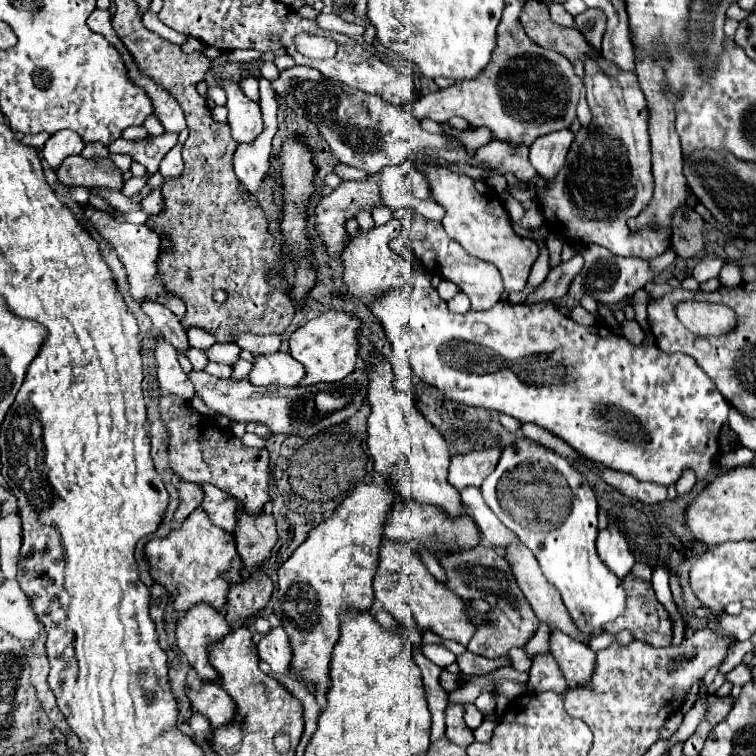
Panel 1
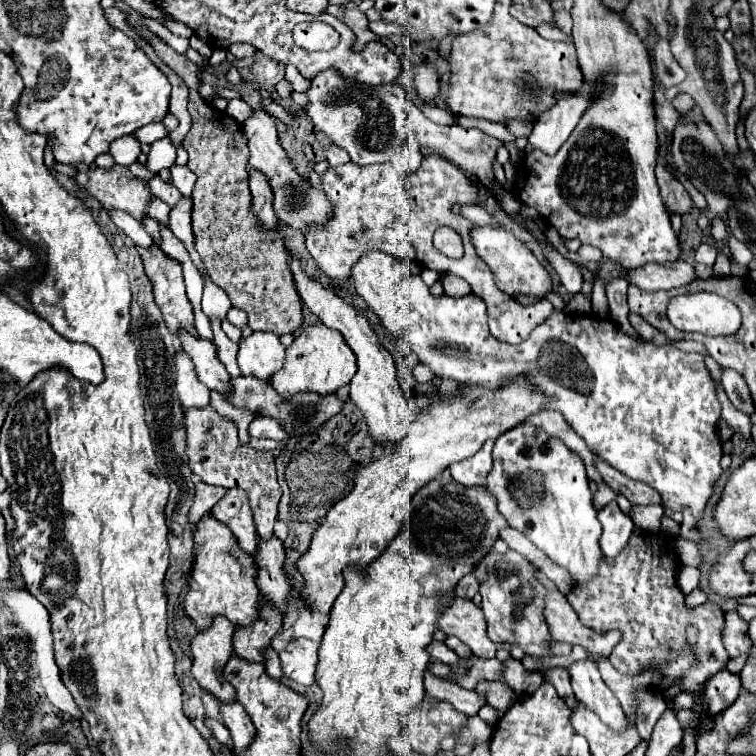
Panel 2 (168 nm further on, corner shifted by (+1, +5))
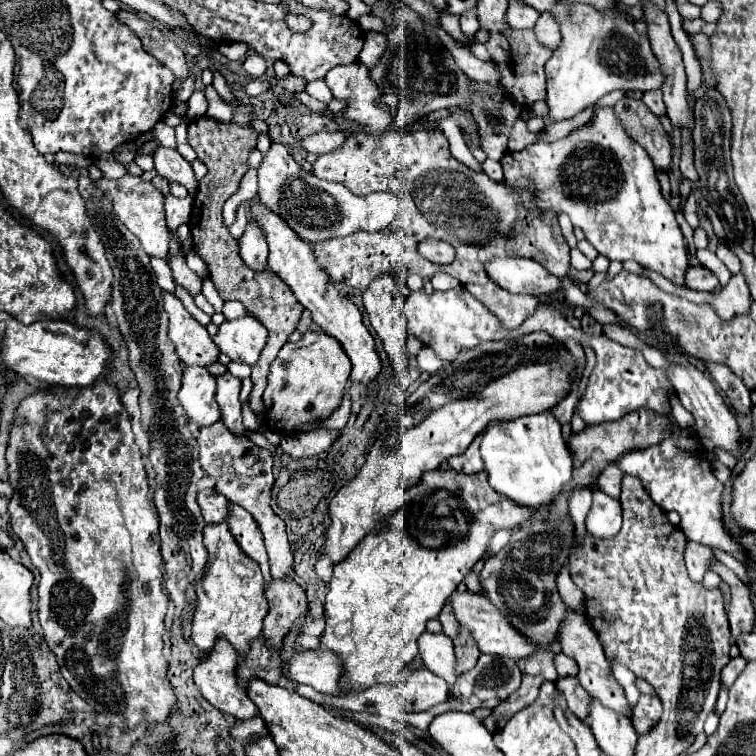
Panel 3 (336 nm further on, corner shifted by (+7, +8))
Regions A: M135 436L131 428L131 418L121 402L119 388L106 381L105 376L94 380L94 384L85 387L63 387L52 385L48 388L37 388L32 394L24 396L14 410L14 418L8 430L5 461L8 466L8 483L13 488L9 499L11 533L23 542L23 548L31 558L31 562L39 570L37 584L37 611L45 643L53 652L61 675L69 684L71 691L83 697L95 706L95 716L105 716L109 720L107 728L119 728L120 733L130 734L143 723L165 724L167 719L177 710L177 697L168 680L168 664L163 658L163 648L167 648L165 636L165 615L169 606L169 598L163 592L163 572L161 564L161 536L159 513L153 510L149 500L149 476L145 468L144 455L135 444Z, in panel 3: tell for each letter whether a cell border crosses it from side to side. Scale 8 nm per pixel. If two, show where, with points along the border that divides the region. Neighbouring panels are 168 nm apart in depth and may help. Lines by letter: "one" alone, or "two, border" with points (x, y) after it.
A: one

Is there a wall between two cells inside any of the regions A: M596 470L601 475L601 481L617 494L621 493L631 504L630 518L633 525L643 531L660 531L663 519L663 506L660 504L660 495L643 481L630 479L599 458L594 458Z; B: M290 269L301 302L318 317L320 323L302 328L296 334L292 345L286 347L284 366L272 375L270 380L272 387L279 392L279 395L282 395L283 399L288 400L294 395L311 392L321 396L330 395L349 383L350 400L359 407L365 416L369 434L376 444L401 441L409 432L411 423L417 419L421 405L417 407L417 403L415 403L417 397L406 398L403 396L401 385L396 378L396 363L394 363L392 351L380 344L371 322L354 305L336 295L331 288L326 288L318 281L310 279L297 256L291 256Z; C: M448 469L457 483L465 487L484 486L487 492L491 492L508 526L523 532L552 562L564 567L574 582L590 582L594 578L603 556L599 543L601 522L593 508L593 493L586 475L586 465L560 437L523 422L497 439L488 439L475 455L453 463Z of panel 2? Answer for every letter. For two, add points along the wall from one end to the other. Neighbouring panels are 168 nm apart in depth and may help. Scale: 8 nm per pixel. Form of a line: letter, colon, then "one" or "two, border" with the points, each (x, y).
A: two, border (659, 504), (645, 504), (631, 505)
B: two, border (320, 322), (330, 328), (335, 328), (356, 357), (356, 371), (349, 382)
C: two, border (494, 440), (491, 447), (491, 467), (486, 474), (483, 482), (484, 485)

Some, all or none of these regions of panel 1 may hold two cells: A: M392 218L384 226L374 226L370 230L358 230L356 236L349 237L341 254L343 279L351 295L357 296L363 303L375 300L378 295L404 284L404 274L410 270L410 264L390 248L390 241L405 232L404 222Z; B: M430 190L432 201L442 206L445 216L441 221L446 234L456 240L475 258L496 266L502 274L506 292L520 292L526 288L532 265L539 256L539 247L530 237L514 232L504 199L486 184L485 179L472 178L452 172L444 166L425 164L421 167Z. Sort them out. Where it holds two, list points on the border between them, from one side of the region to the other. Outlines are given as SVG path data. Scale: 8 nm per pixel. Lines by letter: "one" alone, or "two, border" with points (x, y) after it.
A: one
B: one

